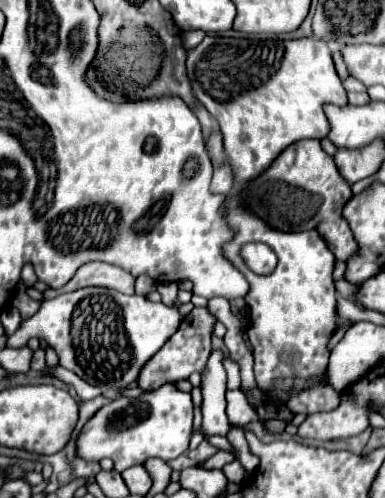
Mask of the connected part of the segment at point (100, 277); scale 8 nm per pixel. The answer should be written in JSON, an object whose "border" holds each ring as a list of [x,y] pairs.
{"border":[[[92,261],[88,265],[82,265],[64,287],[60,287],[60,289],[46,289],[42,293],[42,299],[52,299],[56,295],[62,295],[62,293],[68,293],[68,291],[76,291],[76,289],[82,289],[82,287],[90,287],[90,285],[116,289],[116,291],[126,293],[126,295],[134,293],[134,279],[132,279],[130,273],[126,273],[118,265]]]}

